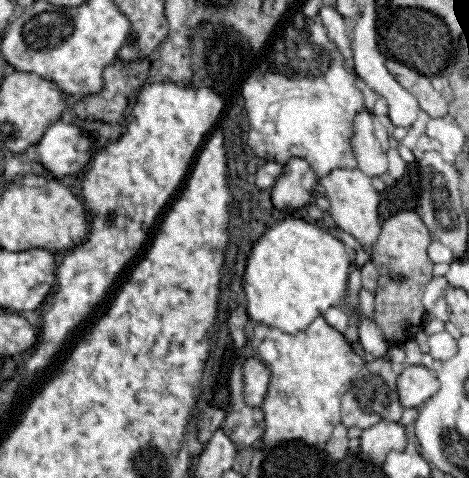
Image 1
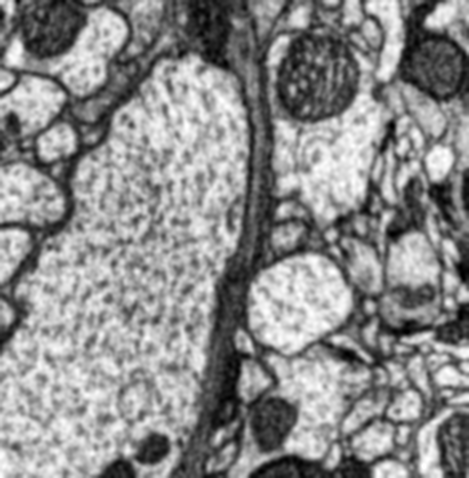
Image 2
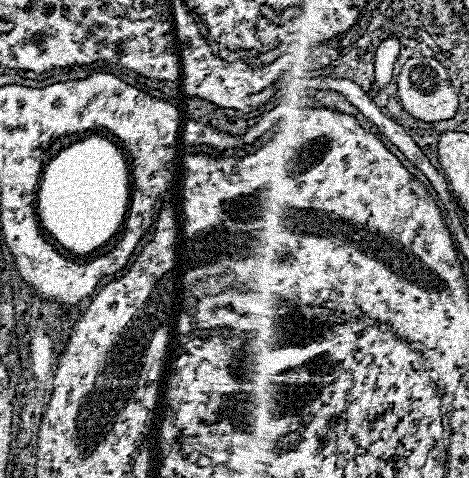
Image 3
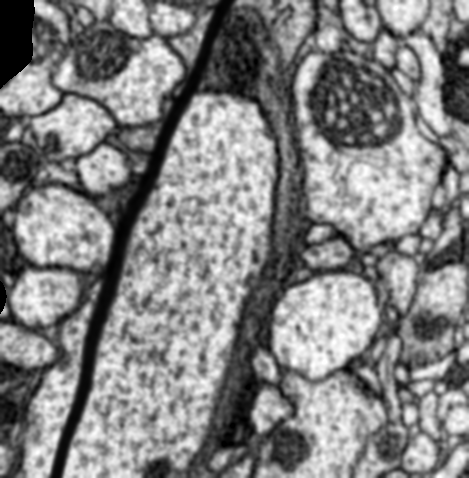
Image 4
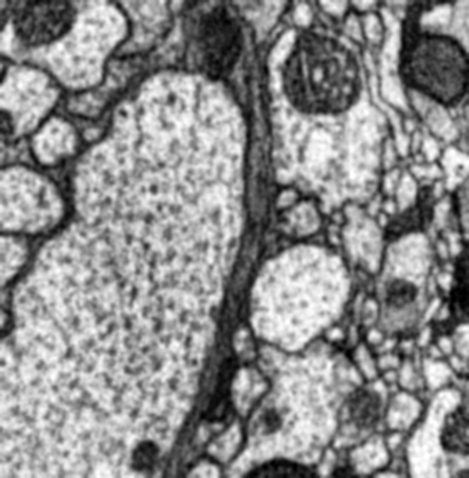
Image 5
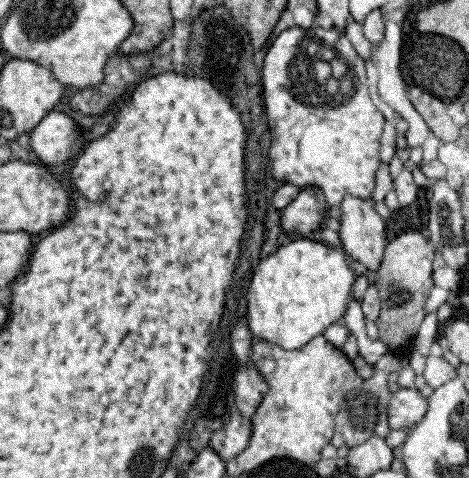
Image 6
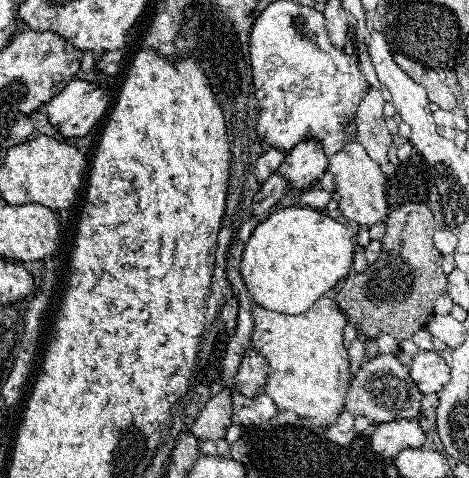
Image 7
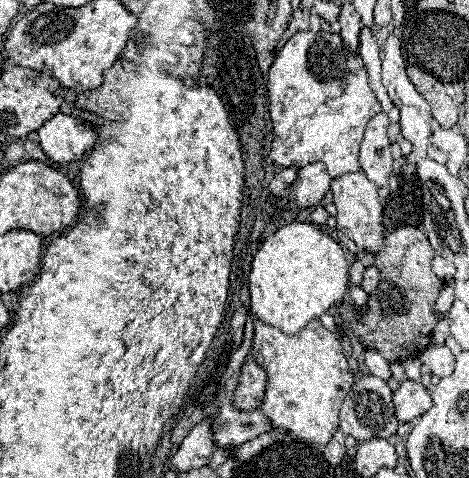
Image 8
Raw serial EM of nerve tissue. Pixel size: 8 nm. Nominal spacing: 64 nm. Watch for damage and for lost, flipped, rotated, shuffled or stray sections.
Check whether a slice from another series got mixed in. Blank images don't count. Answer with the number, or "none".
3

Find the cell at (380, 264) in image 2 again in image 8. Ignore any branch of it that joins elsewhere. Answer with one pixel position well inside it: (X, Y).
(359, 209)

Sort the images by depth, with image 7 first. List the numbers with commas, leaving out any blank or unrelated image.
7, 8, 1, 6, 5, 4, 2

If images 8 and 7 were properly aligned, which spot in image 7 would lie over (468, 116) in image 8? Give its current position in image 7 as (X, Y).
(467, 100)

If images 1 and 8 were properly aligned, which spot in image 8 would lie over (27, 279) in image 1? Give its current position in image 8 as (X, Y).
(9, 265)

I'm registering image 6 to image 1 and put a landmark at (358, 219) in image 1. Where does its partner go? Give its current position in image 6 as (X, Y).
(364, 238)

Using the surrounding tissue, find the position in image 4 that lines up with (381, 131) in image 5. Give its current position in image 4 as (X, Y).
(429, 162)

